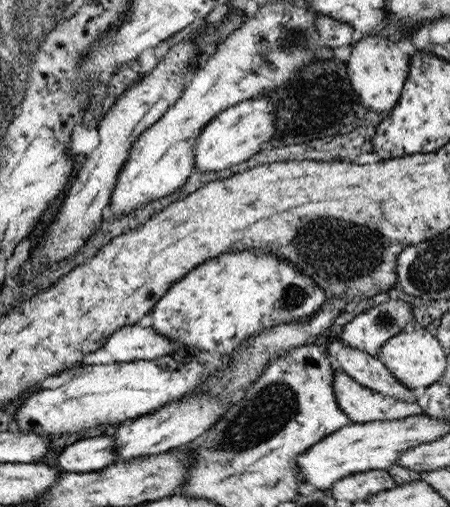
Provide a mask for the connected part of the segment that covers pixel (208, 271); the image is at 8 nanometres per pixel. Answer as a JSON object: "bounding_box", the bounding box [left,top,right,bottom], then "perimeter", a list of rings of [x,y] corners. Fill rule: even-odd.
{"bounding_box":[151,250,328,360],"perimeter":[[[242,250],[242,252],[224,252],[216,258],[198,264],[186,276],[176,281],[166,294],[154,305],[151,310],[151,327],[171,340],[176,340],[180,347],[198,348],[204,352],[213,353],[227,360],[236,354],[252,336],[262,330],[274,328],[278,324],[290,324],[308,320],[318,312],[328,294],[314,284],[314,280],[307,274],[302,274],[298,268],[280,256],[262,250]]]}

